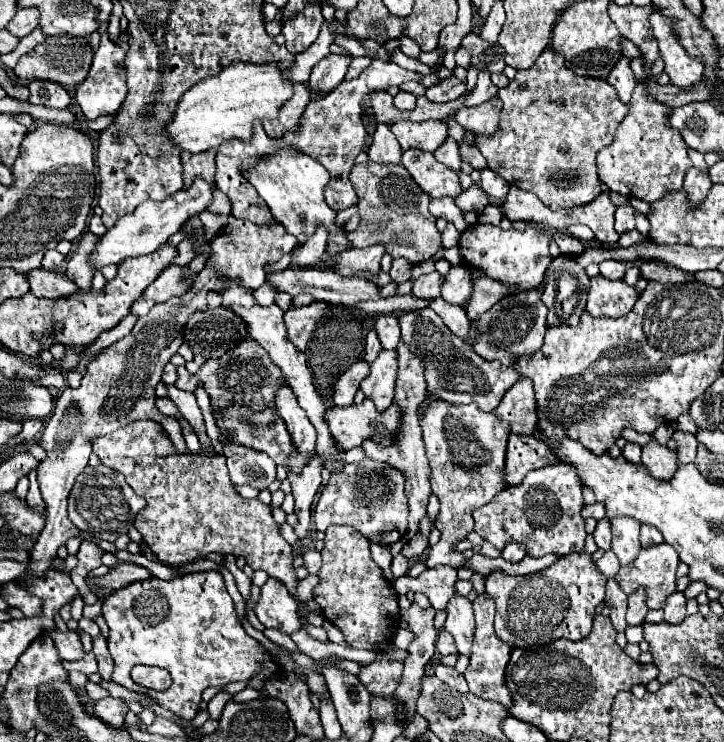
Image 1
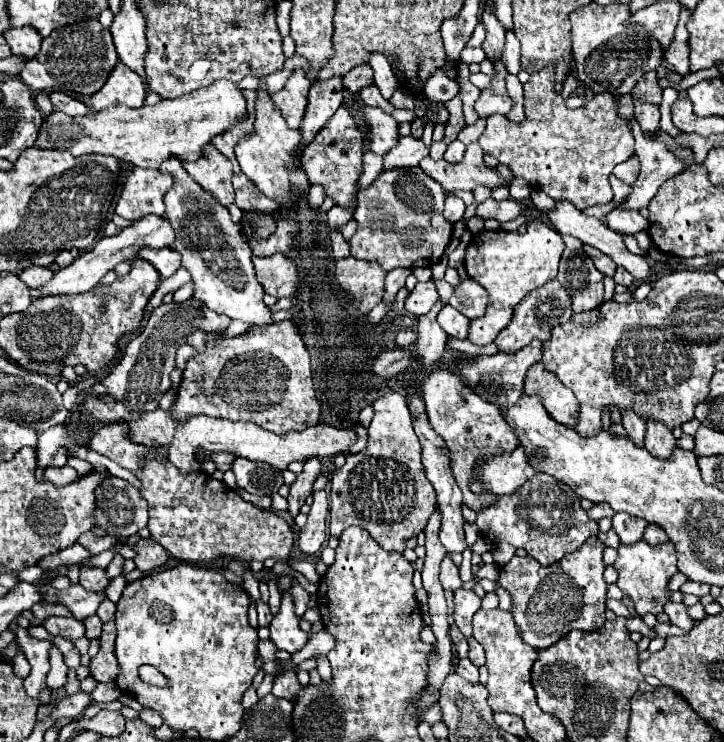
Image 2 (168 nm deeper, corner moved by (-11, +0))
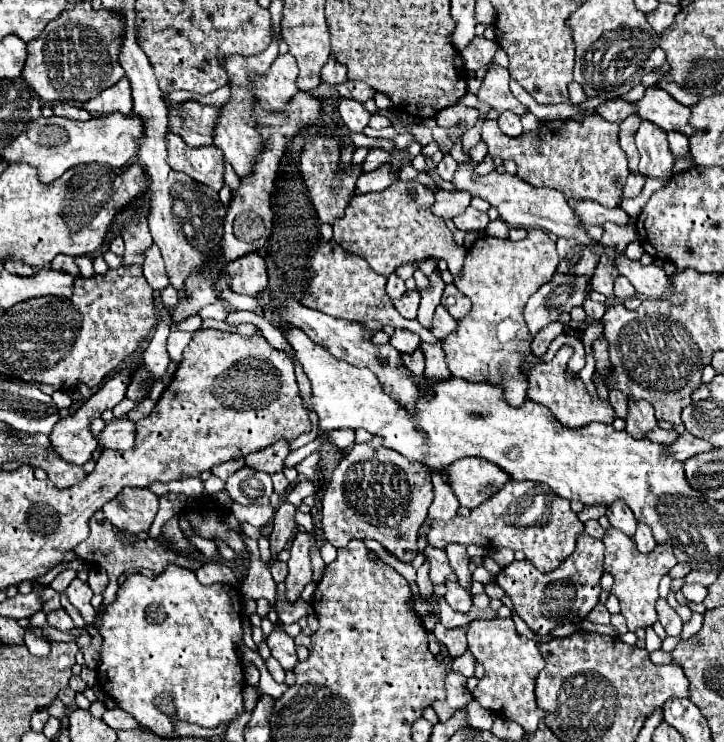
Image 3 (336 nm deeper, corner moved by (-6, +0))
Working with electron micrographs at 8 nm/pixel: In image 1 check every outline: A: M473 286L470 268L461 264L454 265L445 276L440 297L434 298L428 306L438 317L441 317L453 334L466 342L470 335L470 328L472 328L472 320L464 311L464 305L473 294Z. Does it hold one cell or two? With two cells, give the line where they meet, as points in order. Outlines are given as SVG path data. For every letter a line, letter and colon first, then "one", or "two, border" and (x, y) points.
A: two, border (440, 295), (453, 305), (463, 306)

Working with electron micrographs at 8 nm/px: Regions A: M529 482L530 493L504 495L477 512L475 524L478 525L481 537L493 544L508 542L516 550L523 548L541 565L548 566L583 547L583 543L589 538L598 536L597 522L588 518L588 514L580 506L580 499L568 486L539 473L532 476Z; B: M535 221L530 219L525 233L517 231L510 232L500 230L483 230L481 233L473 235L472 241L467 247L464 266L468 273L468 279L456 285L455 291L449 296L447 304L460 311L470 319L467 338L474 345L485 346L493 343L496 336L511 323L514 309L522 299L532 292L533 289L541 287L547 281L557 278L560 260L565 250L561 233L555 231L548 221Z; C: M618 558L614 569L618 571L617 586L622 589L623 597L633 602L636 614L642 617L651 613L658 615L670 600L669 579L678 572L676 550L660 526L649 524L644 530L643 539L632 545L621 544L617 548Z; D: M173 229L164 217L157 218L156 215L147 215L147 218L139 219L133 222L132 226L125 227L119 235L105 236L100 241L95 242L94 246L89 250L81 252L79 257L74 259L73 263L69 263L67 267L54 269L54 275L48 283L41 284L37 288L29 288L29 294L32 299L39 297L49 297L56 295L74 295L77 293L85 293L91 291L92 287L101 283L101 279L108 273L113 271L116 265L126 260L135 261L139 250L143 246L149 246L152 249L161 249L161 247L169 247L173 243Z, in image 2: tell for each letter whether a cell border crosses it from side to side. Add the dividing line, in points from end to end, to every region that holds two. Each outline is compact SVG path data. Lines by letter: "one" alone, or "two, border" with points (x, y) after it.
A: one
B: two, border (468, 278), (477, 282), (484, 289), (488, 298), (483, 313), (470, 320)
C: two, border (642, 540), (653, 545), (668, 541)
D: one

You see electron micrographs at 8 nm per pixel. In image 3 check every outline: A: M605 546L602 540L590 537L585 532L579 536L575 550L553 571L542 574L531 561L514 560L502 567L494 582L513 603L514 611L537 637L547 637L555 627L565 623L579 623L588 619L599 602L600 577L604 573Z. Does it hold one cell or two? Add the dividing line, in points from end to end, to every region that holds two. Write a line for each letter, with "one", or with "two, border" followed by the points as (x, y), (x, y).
A: one

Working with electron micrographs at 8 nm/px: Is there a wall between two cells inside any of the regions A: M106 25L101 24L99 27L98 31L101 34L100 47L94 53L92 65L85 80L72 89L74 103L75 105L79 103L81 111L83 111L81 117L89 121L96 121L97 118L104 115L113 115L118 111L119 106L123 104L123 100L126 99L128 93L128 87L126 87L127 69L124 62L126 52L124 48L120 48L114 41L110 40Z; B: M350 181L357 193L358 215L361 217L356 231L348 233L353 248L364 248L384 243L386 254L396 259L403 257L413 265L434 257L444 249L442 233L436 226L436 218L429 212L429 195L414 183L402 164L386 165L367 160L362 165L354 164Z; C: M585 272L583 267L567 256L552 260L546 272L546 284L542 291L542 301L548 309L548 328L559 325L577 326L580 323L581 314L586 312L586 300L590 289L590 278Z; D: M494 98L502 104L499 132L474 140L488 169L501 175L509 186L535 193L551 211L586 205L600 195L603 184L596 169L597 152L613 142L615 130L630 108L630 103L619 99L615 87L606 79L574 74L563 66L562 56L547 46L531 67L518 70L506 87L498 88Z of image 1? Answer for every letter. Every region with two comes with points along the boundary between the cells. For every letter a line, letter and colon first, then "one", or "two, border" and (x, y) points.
A: one
B: one
C: one
D: one

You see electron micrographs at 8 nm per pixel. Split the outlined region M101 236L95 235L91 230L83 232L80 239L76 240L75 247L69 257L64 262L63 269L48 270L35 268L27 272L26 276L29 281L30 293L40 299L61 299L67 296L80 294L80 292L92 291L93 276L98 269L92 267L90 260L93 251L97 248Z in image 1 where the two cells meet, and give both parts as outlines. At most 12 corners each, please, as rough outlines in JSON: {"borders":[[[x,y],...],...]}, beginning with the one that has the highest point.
{"borders":[[[91,230],[76,240],[64,262],[64,275],[92,291],[91,281],[98,269],[90,260],[101,236]],[[61,269],[27,272],[30,293],[40,299],[80,294]]]}

